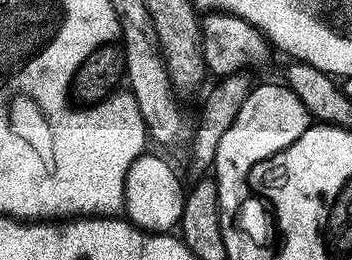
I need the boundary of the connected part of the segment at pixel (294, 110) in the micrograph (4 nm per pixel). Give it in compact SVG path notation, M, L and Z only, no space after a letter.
M263 83L252 86L248 96L241 105L233 125L225 132L225 137L218 142L216 159L213 166L213 178L219 190L219 210L235 205L235 193L249 191L241 189L247 186L249 169L257 161L271 159L284 151L309 125L309 116L305 105L293 93L290 87L279 83Z

